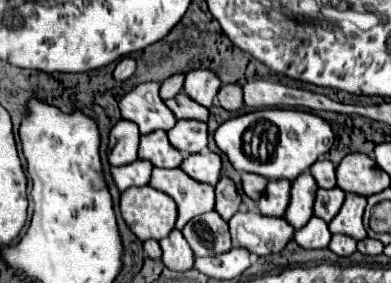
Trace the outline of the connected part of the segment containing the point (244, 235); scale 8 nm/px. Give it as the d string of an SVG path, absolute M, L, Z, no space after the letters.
M238 212L228 224L232 246L244 246L258 256L280 252L294 234L286 218L264 216L260 212Z

